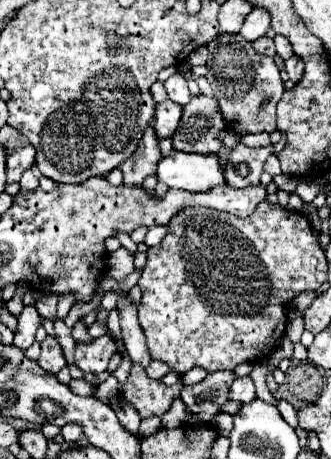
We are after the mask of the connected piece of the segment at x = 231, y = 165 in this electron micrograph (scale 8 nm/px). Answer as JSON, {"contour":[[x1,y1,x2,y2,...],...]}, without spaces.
{"contour":[[236,145,230,155,228,163,224,167,224,179,230,187,234,189,244,189,250,185,260,185,260,175,262,175,262,165,272,153,272,147,260,147,260,149,250,149,244,145]]}

